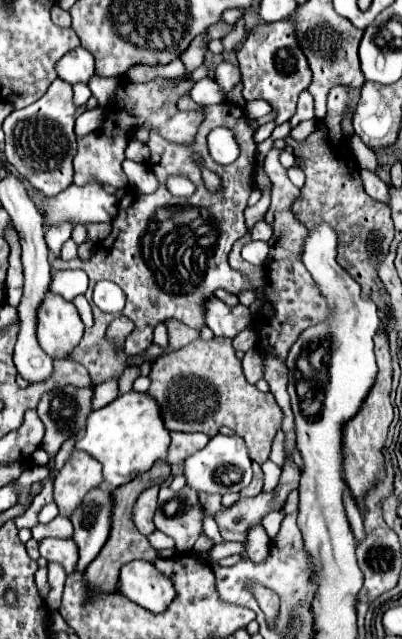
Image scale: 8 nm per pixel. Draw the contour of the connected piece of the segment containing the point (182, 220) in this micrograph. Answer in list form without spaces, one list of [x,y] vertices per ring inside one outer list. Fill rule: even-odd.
[[[220,103],[208,105],[206,119],[200,125],[192,145],[172,145],[164,141],[156,131],[150,133],[150,153],[152,157],[162,157],[158,163],[150,163],[150,169],[160,181],[158,191],[150,195],[140,195],[136,191],[126,193],[126,197],[118,205],[118,215],[114,219],[112,233],[98,243],[100,249],[94,251],[90,261],[52,261],[52,271],[58,269],[82,269],[90,277],[90,285],[86,291],[86,299],[92,303],[92,289],[98,281],[108,279],[120,285],[126,295],[126,307],[122,315],[134,321],[134,331],[125,339],[120,353],[114,351],[114,345],[104,339],[106,327],[112,321],[112,315],[104,315],[94,303],[94,325],[84,331],[80,345],[72,351],[70,359],[88,367],[94,385],[110,379],[120,377],[122,371],[129,367],[128,357],[144,353],[152,345],[152,331],[158,323],[166,323],[168,319],[198,319],[198,331],[206,325],[204,321],[204,301],[214,297],[216,289],[230,291],[234,295],[242,291],[256,291],[244,273],[232,269],[228,265],[228,253],[236,239],[246,233],[244,227],[244,209],[246,199],[252,191],[252,175],[256,169],[256,143],[252,141],[254,125],[248,123],[244,109],[234,103]],[[214,127],[228,127],[238,145],[240,157],[230,165],[220,165],[216,161],[208,161],[210,169],[220,177],[220,189],[208,191],[202,181],[200,169],[190,159],[192,153],[206,155],[206,137]],[[170,175],[184,175],[190,177],[198,191],[192,197],[174,197],[166,189],[166,179]]]

